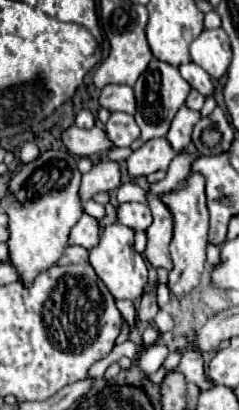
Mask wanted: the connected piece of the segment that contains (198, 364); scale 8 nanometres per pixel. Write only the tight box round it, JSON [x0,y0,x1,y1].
[175,348,213,390]

